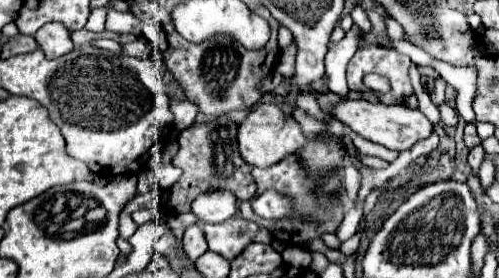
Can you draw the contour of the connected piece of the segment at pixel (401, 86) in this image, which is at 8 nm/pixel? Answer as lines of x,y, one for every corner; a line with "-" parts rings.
361,38
359,48
347,68
349,90
361,92
361,86
363,86
361,76
365,76
365,72
377,72
381,76
389,76
389,82
391,82
391,90
387,94
379,94
381,102
383,104
403,104
403,100
413,94
413,86
407,74
409,64
411,64
409,56
403,56
395,50
373,46

